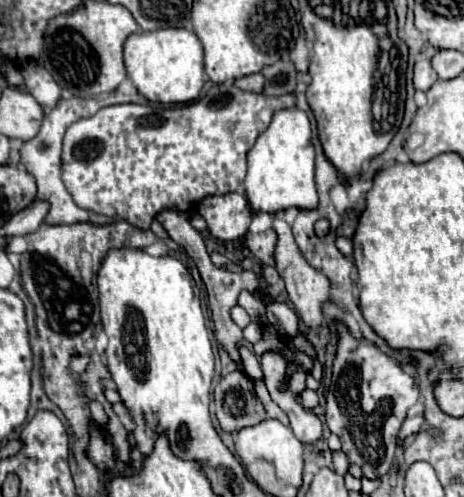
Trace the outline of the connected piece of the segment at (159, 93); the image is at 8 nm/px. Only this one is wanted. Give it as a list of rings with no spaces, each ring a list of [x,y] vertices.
[[[184,27],[132,33],[124,43],[124,63],[128,77],[148,101],[188,103],[200,95],[204,85],[204,55],[200,39]]]

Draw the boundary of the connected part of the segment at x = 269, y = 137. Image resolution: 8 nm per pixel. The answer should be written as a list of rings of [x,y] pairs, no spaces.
[[[294,107],[274,111],[270,127],[256,139],[248,153],[246,173],[246,199],[254,213],[278,213],[288,207],[314,209],[318,205],[318,193],[314,185],[314,145],[312,125],[308,115]]]

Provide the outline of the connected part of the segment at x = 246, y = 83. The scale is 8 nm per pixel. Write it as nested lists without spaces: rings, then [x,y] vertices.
[[[258,73],[258,75],[246,75],[246,77],[242,77],[242,79],[236,79],[234,85],[236,85],[238,89],[242,89],[242,91],[262,93],[262,89],[264,89],[264,77],[262,77],[262,73]]]

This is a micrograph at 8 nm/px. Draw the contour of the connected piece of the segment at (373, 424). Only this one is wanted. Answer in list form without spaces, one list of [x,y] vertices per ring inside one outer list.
[[[336,323],[338,349],[332,367],[332,385],[326,397],[326,423],[342,441],[342,451],[356,463],[368,479],[380,479],[394,463],[398,431],[406,411],[418,401],[420,389],[414,373],[406,371],[400,361],[382,353],[368,339],[354,339],[350,329]]]

